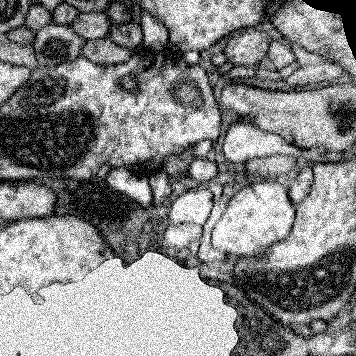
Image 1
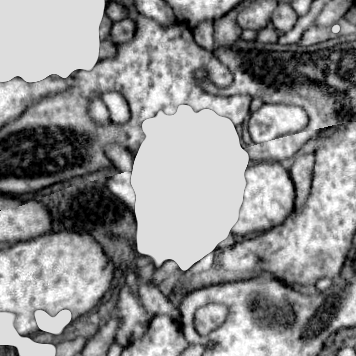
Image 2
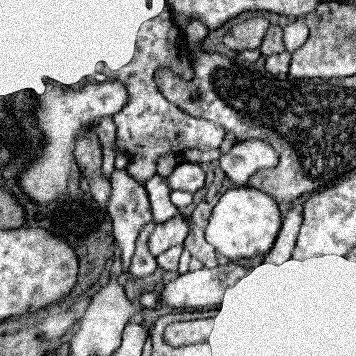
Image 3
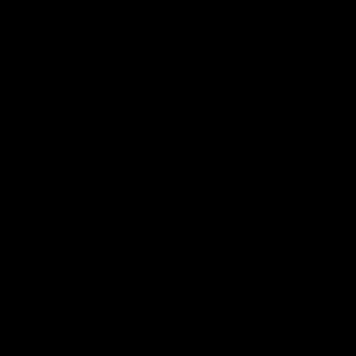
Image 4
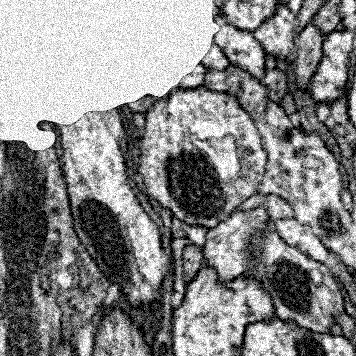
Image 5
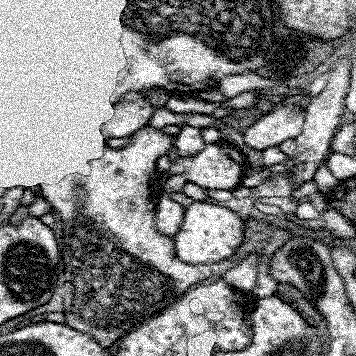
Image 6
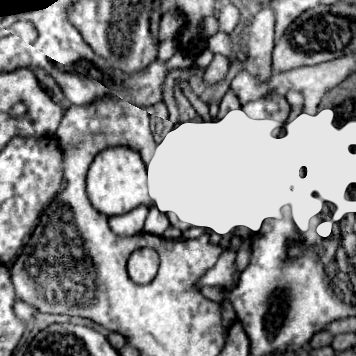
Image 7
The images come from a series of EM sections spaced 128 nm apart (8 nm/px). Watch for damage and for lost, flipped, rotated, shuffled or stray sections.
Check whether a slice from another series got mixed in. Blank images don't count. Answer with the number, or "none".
5

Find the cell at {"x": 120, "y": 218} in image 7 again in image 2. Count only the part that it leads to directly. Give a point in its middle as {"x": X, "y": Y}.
{"x": 269, "y": 121}

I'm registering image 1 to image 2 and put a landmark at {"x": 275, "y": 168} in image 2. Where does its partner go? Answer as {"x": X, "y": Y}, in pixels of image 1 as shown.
{"x": 271, "y": 190}

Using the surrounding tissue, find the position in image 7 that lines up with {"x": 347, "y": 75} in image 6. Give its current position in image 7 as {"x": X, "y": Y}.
{"x": 311, "y": 69}

